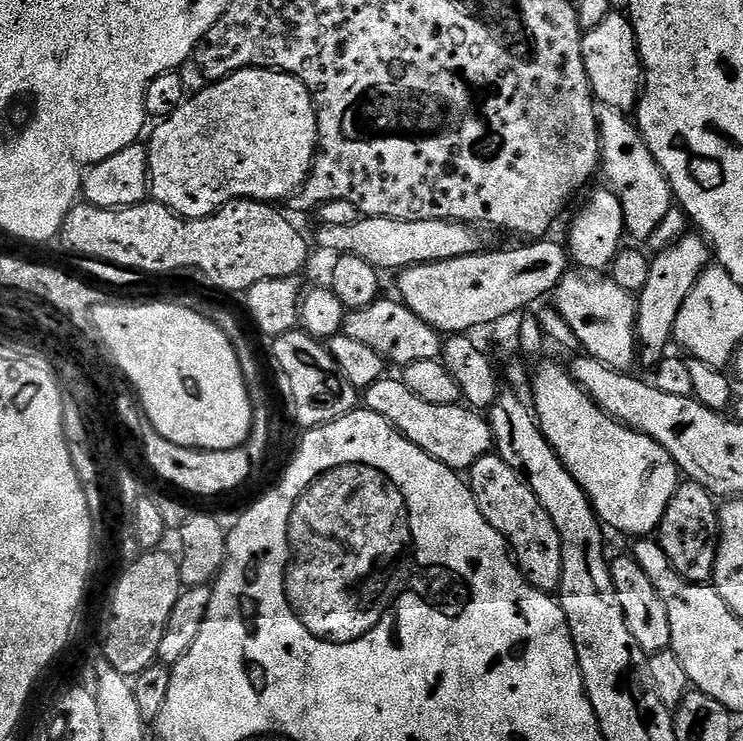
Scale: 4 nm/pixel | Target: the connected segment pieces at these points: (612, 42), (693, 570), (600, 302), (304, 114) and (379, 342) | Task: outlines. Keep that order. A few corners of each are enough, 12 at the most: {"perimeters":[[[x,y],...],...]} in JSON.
{"perimeters":[[[631,19],[584,32],[592,94],[631,113],[644,78]],[[681,482],[658,529],[670,566],[712,580],[717,497]],[[569,270],[554,293],[580,348],[611,368],[638,360],[637,297]],[[243,68],[146,140],[155,203],[284,202],[316,157],[297,76]],[[399,299],[345,315],[343,335],[389,365],[441,359],[444,340]]]}

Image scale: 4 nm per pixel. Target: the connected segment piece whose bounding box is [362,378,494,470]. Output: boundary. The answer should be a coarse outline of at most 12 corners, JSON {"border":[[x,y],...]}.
{"border":[[403,379],[363,389],[386,418],[447,468],[493,451],[492,427],[463,403],[434,406]]}

